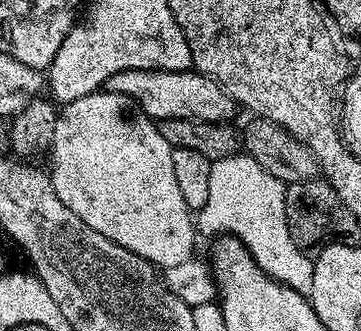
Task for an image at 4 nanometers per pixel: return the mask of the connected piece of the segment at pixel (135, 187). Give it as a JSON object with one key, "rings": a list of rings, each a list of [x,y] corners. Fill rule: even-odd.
{"rings":[[[105,89],[65,104],[57,117],[55,135],[48,150],[48,174],[56,197],[60,197],[88,229],[104,233],[108,241],[124,245],[124,249],[144,257],[155,268],[165,269],[195,258],[196,219],[176,182],[175,148],[160,137],[157,122],[138,110],[128,97]]]}

